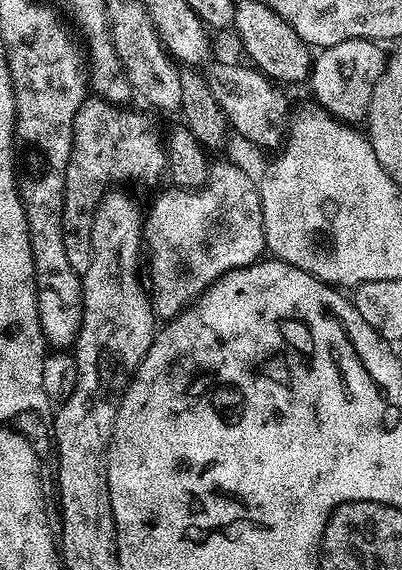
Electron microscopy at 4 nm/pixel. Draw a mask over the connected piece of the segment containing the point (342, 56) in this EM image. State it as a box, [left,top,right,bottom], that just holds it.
[309,40,385,122]

